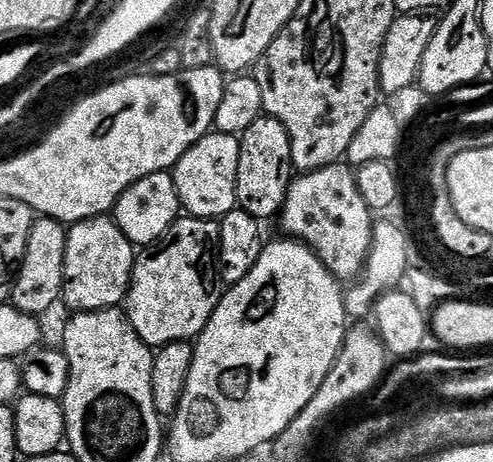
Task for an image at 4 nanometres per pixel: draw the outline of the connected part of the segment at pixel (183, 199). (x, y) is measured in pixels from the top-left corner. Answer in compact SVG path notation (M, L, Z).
M210 132L205 134L181 159L173 170L177 183L180 206L192 217L202 217L204 221L222 219L226 213L237 208L235 188L237 187L237 167L239 166L239 137L234 133Z

